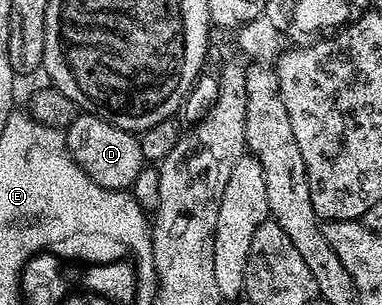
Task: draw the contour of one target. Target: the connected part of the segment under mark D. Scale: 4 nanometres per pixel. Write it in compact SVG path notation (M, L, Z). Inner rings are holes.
M79 112L75 121L64 130L66 146L72 159L100 187L129 190L136 175L144 167L140 140L135 134L124 131L91 113Z

